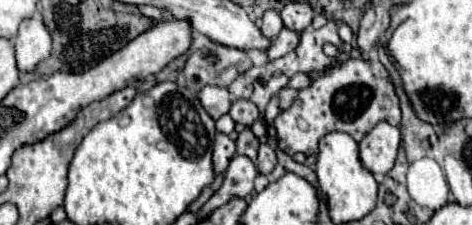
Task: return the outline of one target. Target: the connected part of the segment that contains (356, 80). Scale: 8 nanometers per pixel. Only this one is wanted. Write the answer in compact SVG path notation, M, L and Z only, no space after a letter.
M350 57L340 65L326 67L324 75L314 79L306 89L300 89L294 103L280 111L272 127L276 131L276 143L284 153L294 155L302 151L304 155L316 155L318 139L322 135L344 131L354 141L360 141L380 121L390 121L392 125L400 123L398 97L388 79L388 71L380 61L362 61Z

